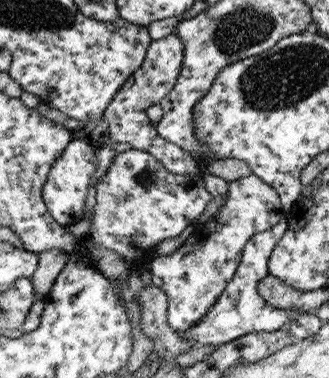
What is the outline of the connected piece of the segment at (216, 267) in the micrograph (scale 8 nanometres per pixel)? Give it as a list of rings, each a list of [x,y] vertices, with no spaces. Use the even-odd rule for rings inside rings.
[[[251,173],[228,182],[228,194],[221,211],[193,231],[185,245],[169,255],[152,259],[151,283],[167,295],[166,321],[172,330],[182,334],[210,311],[235,275],[247,241],[277,225],[283,210],[275,188]]]

